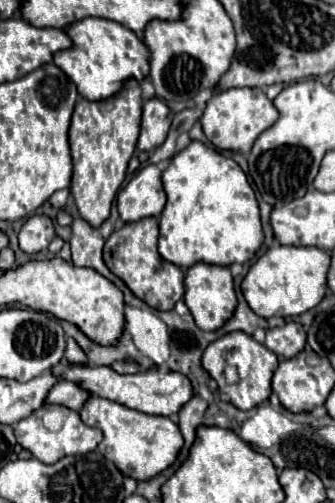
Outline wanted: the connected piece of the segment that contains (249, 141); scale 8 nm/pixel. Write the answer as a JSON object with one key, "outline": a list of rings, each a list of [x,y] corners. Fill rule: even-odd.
{"outline":[[[230,88],[206,102],[204,114],[200,118],[206,138],[220,150],[234,150],[248,154],[256,138],[268,130],[278,120],[278,112],[272,100],[260,88]]]}

